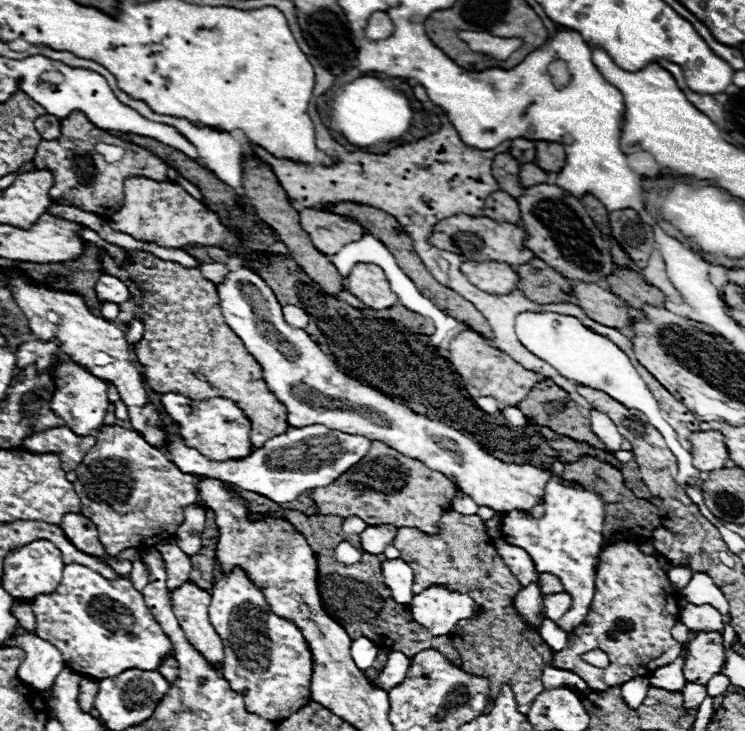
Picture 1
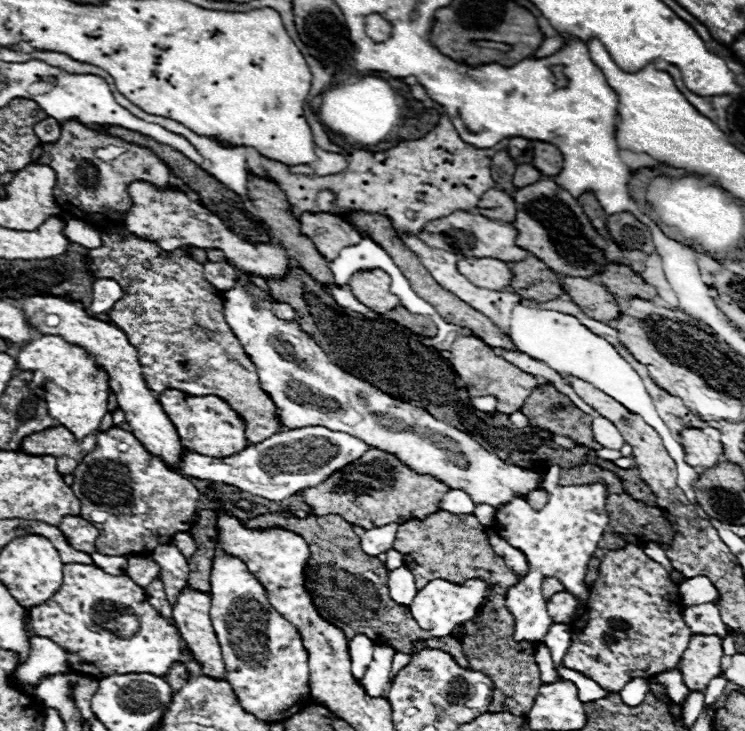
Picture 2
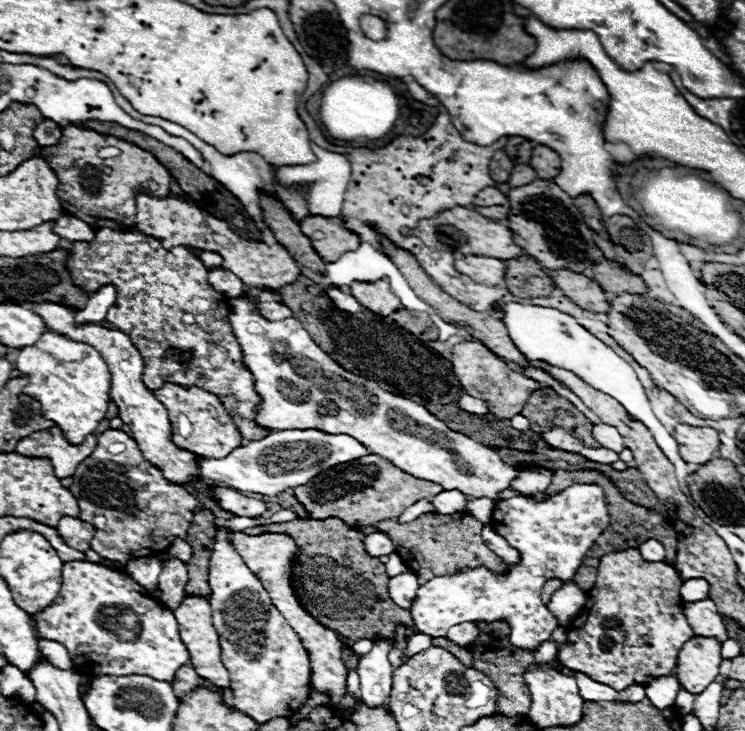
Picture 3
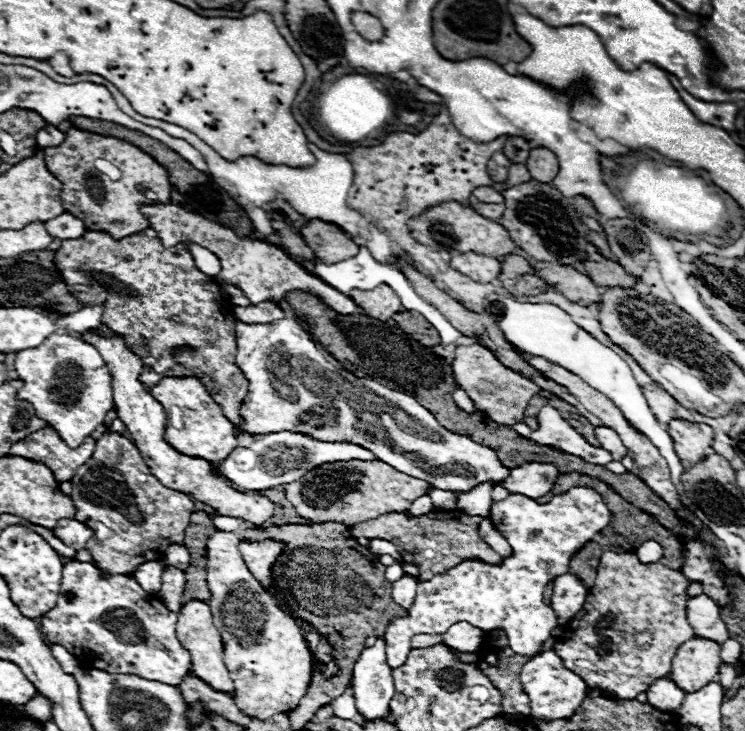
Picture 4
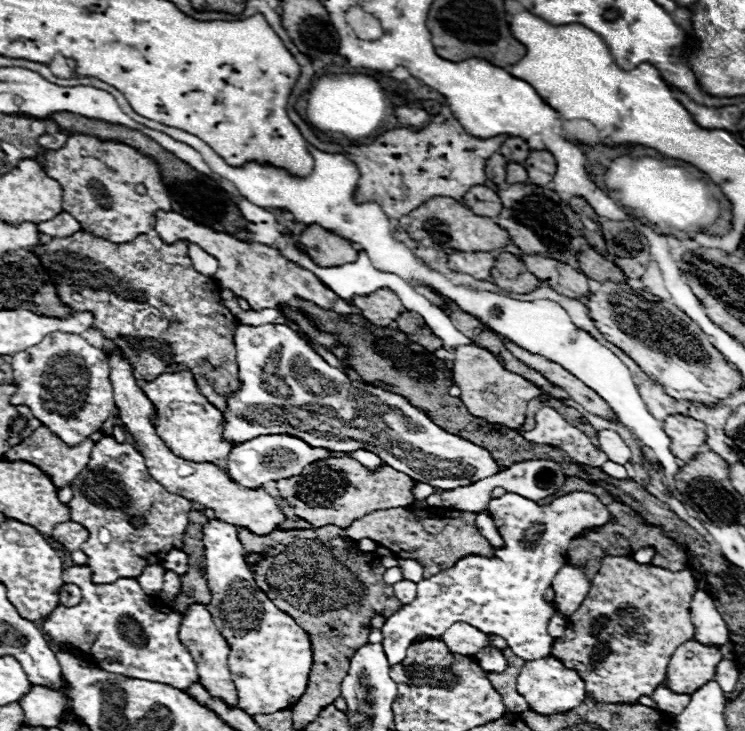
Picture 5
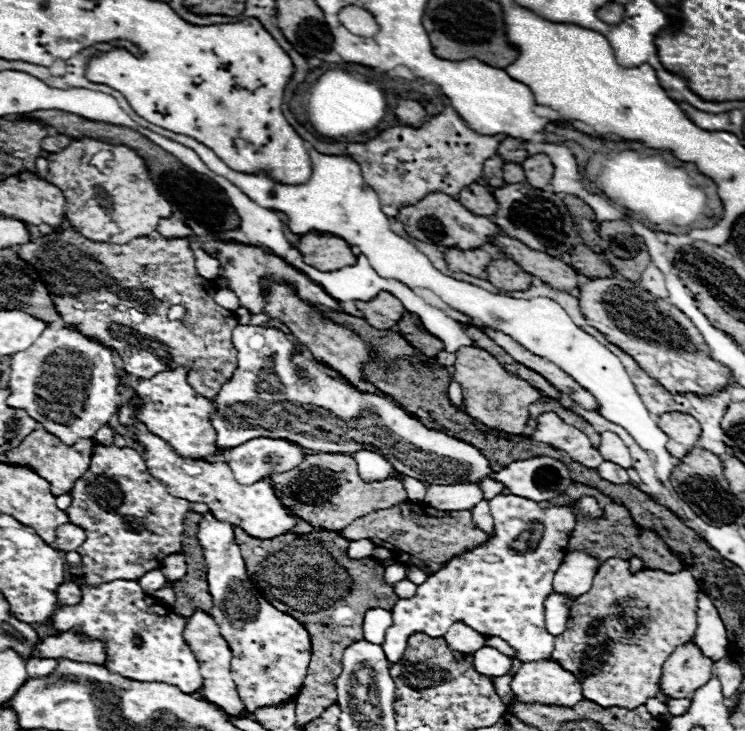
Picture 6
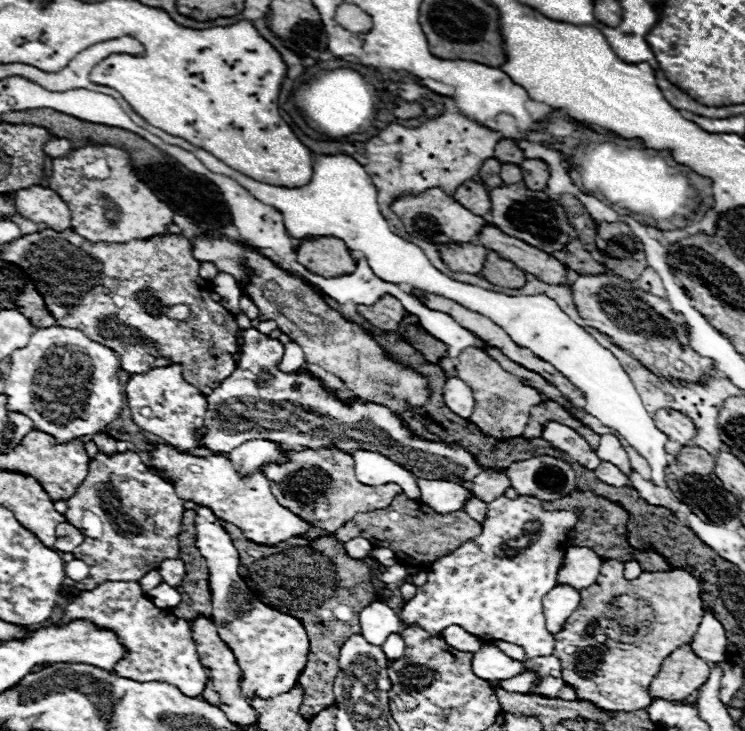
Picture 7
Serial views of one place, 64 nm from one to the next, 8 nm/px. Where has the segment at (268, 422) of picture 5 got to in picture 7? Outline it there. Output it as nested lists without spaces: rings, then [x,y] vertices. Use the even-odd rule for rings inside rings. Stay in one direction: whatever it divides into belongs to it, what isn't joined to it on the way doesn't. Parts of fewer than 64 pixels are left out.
[[[256,328],[238,330],[238,336],[242,336],[244,340],[244,344],[238,348],[240,352],[238,368],[210,396],[206,396],[208,410],[220,414],[220,416],[216,414],[204,416],[206,436],[202,438],[202,442],[208,450],[226,454],[234,450],[236,446],[240,446],[242,442],[248,442],[250,438],[268,438],[286,448],[314,448],[316,450],[320,446],[328,446],[328,448],[336,448],[344,452],[350,452],[350,450],[380,452],[388,456],[392,462],[398,462],[398,466],[402,466],[404,470],[412,472],[416,478],[444,478],[450,482],[470,482],[476,474],[484,470],[484,466],[476,460],[476,456],[472,456],[466,448],[458,444],[448,444],[444,440],[428,440],[420,434],[412,436],[410,426],[404,426],[402,420],[396,414],[392,414],[392,410],[386,410],[386,406],[380,406],[374,402],[366,404],[358,398],[354,398],[354,402],[348,404],[340,400],[334,392],[324,388],[318,382],[318,378],[314,378],[304,368],[284,374],[282,370],[278,370],[278,362],[282,360],[282,354],[284,354],[284,344],[278,338],[270,338],[268,334],[258,332]]]

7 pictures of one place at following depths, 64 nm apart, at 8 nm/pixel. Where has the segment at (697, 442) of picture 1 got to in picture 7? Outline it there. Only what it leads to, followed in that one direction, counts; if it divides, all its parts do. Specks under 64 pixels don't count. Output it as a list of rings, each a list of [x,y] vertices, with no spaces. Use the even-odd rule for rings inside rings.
[[[658,410],[654,414],[654,424],[668,434],[668,444],[666,444],[666,452],[670,454],[680,454],[680,450],[684,446],[688,446],[692,442],[692,438],[696,436],[696,426],[692,422],[692,418],[688,418],[686,414],[678,412],[678,410]]]

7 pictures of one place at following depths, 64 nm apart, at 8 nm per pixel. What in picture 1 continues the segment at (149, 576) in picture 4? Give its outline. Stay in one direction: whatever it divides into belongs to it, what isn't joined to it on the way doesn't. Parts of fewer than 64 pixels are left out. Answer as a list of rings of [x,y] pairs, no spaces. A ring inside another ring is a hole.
[[[134,560],[132,564],[134,564],[134,568],[132,568],[128,578],[132,580],[132,586],[136,586],[136,590],[142,590],[146,586],[146,582],[148,582],[148,570],[142,564],[142,560]]]

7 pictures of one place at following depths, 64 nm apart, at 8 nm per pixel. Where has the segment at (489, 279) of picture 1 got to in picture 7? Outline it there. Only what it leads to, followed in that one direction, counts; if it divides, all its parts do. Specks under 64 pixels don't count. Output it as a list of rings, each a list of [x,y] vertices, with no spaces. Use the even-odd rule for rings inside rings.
[[[442,244],[440,256],[454,272],[468,272],[468,274],[480,274],[488,250],[484,246],[476,244]]]

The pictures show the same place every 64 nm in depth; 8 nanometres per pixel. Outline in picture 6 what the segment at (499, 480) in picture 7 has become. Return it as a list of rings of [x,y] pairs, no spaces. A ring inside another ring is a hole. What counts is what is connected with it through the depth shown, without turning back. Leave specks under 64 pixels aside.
[[[482,478],[482,480],[480,480],[480,484],[484,486],[482,490],[484,490],[484,498],[486,498],[486,500],[494,498],[496,494],[500,494],[500,492],[504,490],[504,486],[502,486],[500,482],[494,482],[492,478]]]

